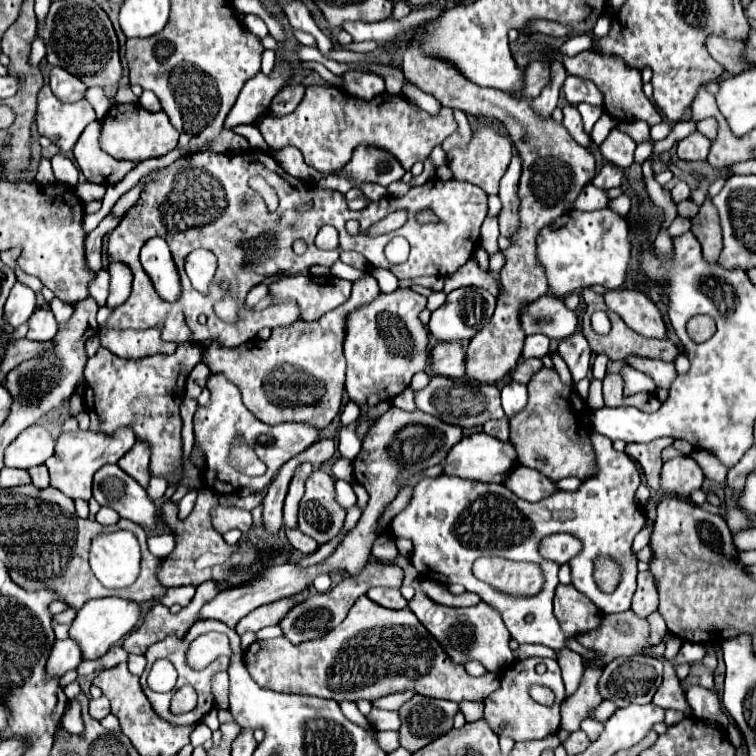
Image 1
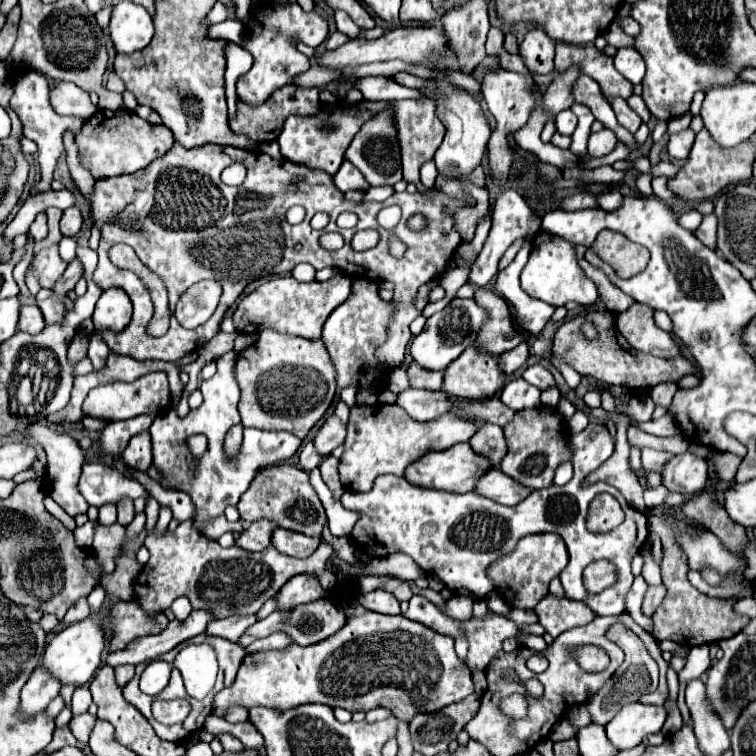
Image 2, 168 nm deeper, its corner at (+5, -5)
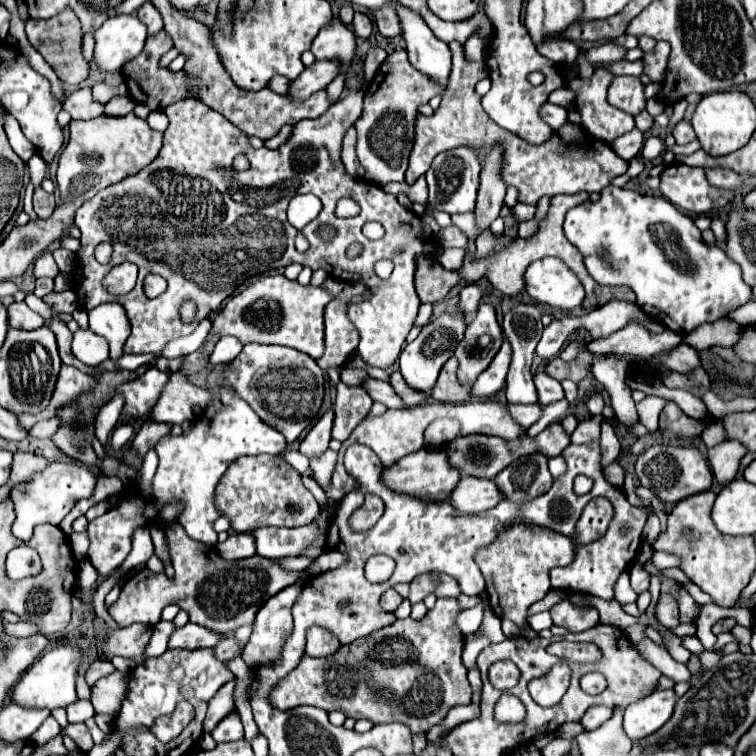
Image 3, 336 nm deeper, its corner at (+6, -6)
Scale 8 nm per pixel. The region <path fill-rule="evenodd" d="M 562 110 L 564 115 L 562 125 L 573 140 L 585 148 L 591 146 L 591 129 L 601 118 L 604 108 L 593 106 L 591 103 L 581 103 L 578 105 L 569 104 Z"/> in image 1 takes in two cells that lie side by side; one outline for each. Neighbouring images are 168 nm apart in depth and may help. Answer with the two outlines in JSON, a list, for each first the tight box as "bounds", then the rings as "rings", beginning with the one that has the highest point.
[{"bounds":[576,103,604,135],"rings":[[[581,103],[576,105],[576,107],[581,113],[584,129],[586,129],[587,135],[590,135],[593,125],[595,125],[597,120],[601,118],[604,108],[600,106],[593,106],[591,103]]]},{"bounds":[562,104,591,148],"rings":[[[569,104],[562,110],[564,115],[562,125],[567,129],[573,140],[585,148],[591,146],[591,137],[587,135],[586,129],[584,129],[582,116],[576,105]]]}]

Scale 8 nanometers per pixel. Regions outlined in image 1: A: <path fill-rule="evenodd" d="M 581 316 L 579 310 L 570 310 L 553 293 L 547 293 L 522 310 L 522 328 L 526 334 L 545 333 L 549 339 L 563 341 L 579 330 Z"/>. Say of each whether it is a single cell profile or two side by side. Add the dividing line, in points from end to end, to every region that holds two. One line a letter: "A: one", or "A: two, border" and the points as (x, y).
A: one

